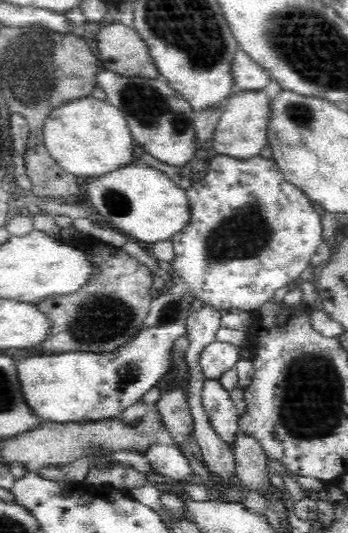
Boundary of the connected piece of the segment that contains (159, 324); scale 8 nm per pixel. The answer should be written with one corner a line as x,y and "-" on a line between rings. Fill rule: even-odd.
217,155
212,159
208,166
206,176
198,183
194,183
192,187
186,191
187,208
189,208
189,217
186,224
170,238
176,252
176,259
172,262
174,272
171,274
174,287
162,296
153,298
150,310
146,318
140,323
139,330
130,335
123,343
115,346
107,351
94,352
72,352
72,354
56,354
56,356
42,356
42,358
26,358
20,364
17,364
17,371
20,374
20,382
22,382
22,390
26,401
30,408
34,409
40,417
50,422
70,423
82,421
101,421
102,419
119,418
126,408
138,403
142,403
146,394
150,393
152,388
157,388
158,384
162,384
174,370
174,358
172,358
172,350
174,350
174,342
180,336
186,333
185,318
188,313
192,312
192,298
197,297
204,303
212,303
217,309
223,311
251,311
262,306
266,300
274,296
274,292
278,288
287,286
290,282
298,278
300,274
304,274
305,270
311,265
311,261
317,254
318,245
322,242
322,225
320,223
320,213
314,210
310,204
310,199
296,189
294,185
290,185
284,179
283,174
279,171
274,161
265,159
261,156
250,158
242,161
223,155

